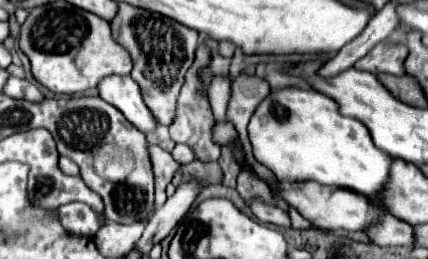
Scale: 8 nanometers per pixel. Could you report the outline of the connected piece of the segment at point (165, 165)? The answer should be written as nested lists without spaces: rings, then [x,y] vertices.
[[[149,145],[149,157],[153,165],[153,175],[155,175],[155,205],[159,207],[165,203],[165,187],[173,179],[173,173],[177,169],[177,161],[171,157],[171,153],[163,151],[159,145]]]

